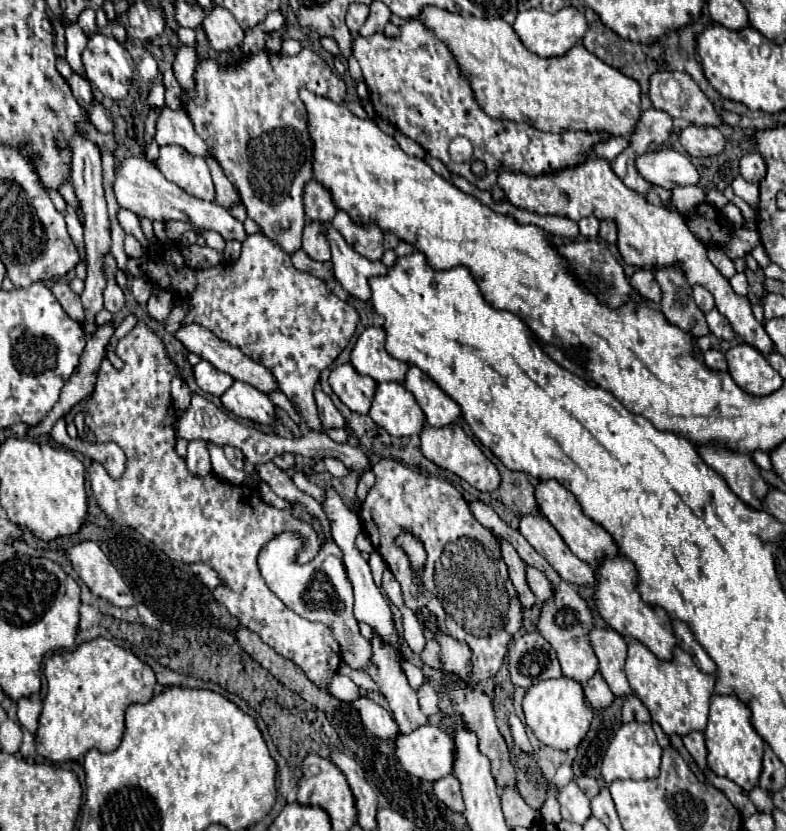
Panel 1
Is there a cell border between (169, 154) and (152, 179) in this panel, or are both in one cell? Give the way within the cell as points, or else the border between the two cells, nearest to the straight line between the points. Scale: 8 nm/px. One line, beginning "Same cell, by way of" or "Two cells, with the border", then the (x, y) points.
Two cells, with the border (156, 163), (162, 175), (168, 181), (175, 183), (190, 195), (204, 201), (215, 200)

